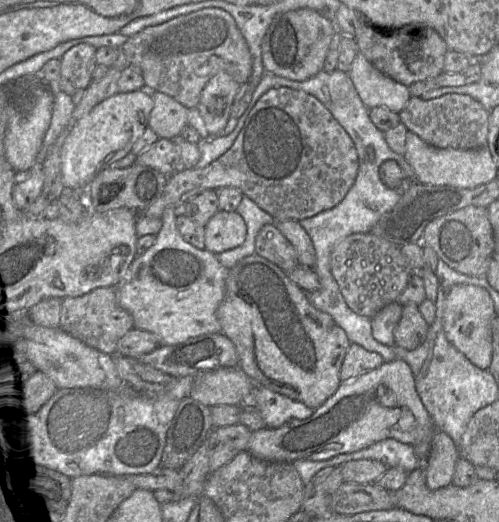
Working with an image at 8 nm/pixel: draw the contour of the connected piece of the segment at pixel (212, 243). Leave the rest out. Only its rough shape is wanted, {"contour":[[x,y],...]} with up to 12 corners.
{"contour":[[218,210],[205,225],[205,249],[215,255],[242,245],[246,224]]}

